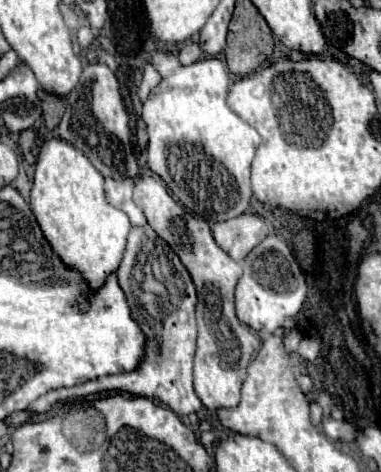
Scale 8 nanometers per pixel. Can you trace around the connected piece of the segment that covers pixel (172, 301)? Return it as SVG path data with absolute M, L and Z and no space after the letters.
M150 225L132 227L128 235L128 247L124 259L116 271L120 287L126 293L128 305L132 309L134 319L146 333L146 357L142 359L140 367L132 373L108 375L90 383L82 383L68 389L56 389L40 399L36 399L28 411L32 413L48 413L58 403L72 401L76 397L84 397L102 389L116 389L132 395L142 397L156 397L164 405L168 405L176 415L190 415L200 411L202 403L194 393L192 387L192 359L196 347L196 305L198 293L194 289L194 281L186 267L182 265L180 257L154 233Z

